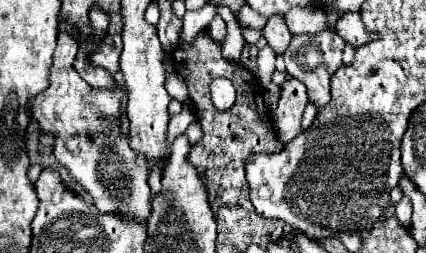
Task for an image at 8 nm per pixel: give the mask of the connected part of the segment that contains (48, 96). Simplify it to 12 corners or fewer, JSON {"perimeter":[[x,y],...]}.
{"perimeter":[[61,31],[31,101],[53,157],[99,213],[145,225],[149,159],[123,135],[127,89],[91,87]]}

